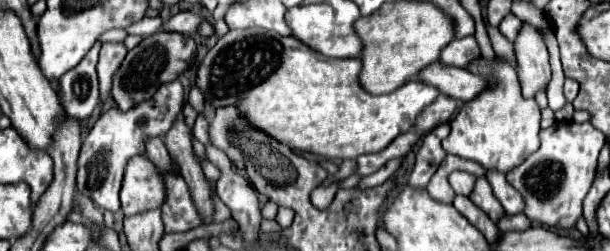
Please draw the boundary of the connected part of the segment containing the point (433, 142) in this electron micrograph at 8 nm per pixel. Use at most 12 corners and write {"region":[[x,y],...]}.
{"region":[[438,125],[426,133],[410,187],[424,189],[446,157],[442,139],[450,125]]}

